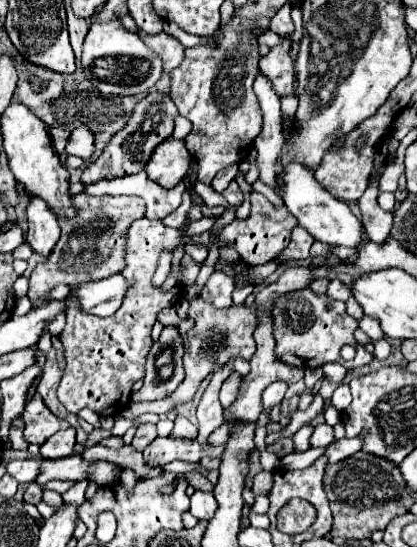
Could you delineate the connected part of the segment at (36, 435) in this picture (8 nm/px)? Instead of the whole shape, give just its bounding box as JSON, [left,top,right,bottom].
[24,393,68,445]

